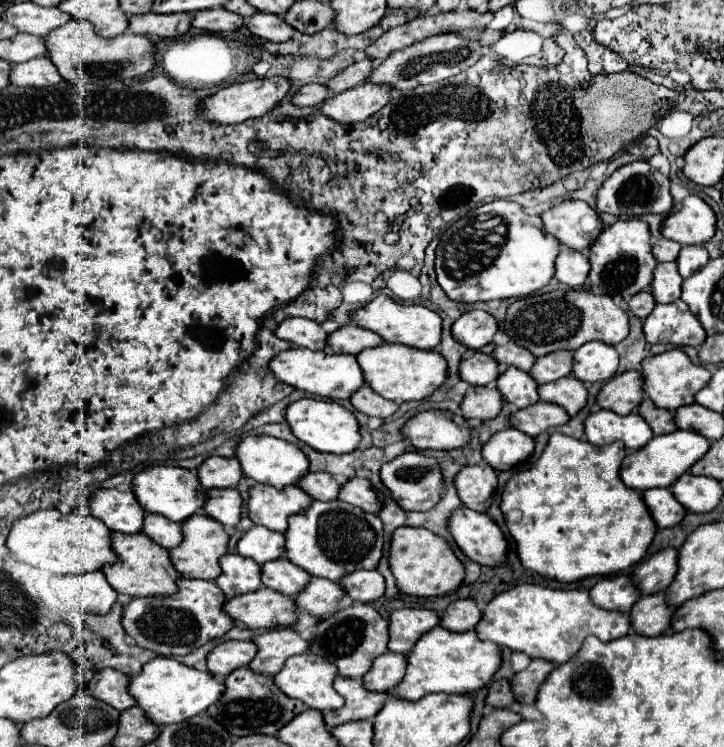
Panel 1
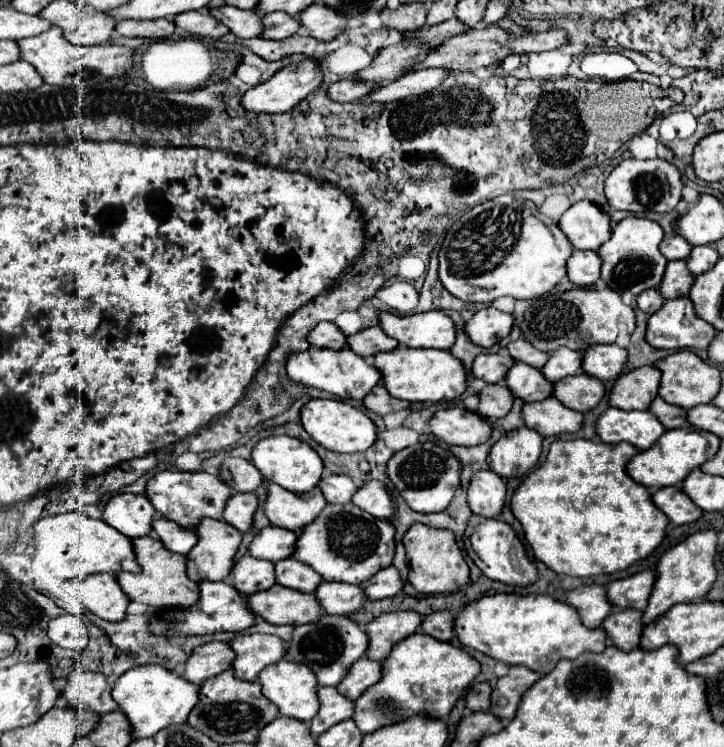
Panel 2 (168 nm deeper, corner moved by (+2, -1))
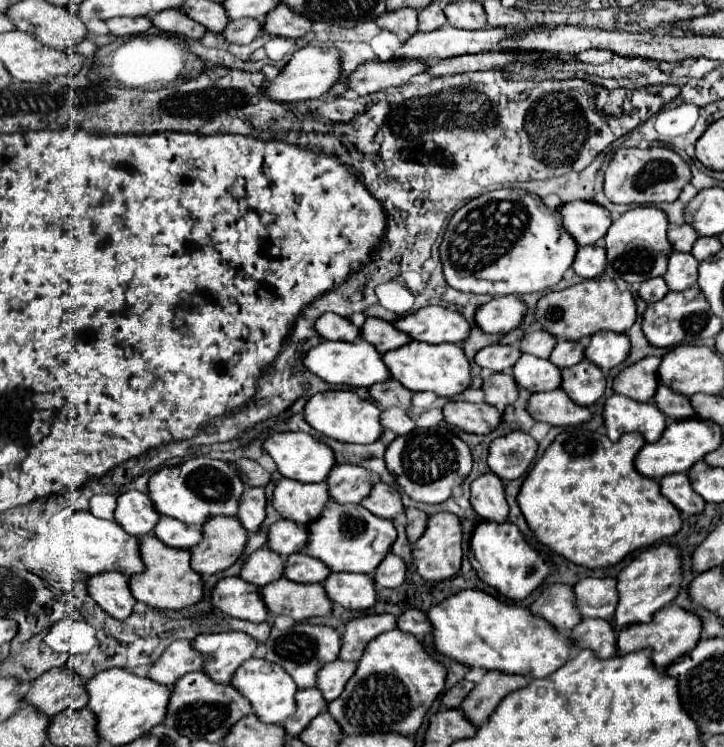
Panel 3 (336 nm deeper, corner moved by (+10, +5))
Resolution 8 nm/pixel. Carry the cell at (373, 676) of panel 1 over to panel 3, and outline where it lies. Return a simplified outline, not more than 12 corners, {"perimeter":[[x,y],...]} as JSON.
{"perimeter":[[336,661],[318,671],[316,687],[330,703],[342,693],[356,663]]}

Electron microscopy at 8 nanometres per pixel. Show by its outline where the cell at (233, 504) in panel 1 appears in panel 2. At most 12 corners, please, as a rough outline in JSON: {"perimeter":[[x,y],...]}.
{"perimeter":[[234,493],[222,519],[246,533],[258,507],[254,493]]}

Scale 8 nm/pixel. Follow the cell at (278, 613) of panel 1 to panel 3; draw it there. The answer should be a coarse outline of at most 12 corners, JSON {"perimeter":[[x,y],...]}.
{"perimeter":[[290,579],[264,585],[272,613],[294,621],[332,613],[322,585]]}

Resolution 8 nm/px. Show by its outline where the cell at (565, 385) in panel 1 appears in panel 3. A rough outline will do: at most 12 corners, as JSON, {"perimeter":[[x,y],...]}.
{"perimeter":[[584,359],[562,369],[562,389],[588,407],[604,395],[602,369]]}

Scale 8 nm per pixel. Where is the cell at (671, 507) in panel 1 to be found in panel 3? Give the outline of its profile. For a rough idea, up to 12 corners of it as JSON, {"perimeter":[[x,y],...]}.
{"perimeter":[[686,473],[660,479],[662,495],[682,513],[702,513],[704,501]]}

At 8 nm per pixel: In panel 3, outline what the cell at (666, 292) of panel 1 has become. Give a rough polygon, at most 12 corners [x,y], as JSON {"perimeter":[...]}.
{"perimeter":[[674,251],[664,281],[670,291],[696,285],[698,261]]}

